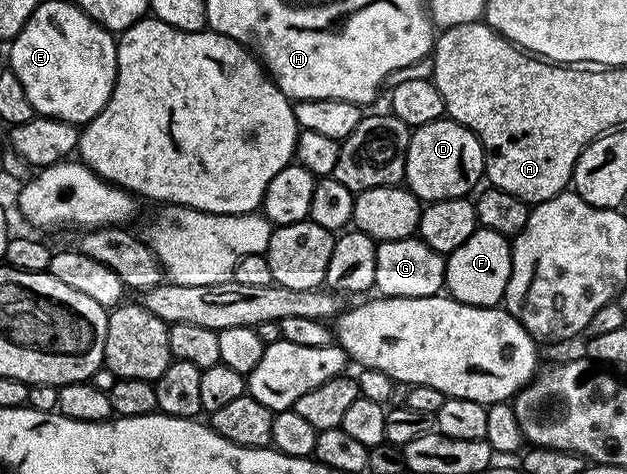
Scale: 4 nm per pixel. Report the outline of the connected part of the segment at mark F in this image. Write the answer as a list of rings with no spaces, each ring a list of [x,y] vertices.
[[[476,229],[475,234],[469,236],[465,244],[461,244],[461,248],[446,255],[446,260],[445,290],[450,297],[470,306],[499,306],[503,302],[503,293],[509,284],[509,272],[511,271],[511,242],[508,238],[492,230]]]

